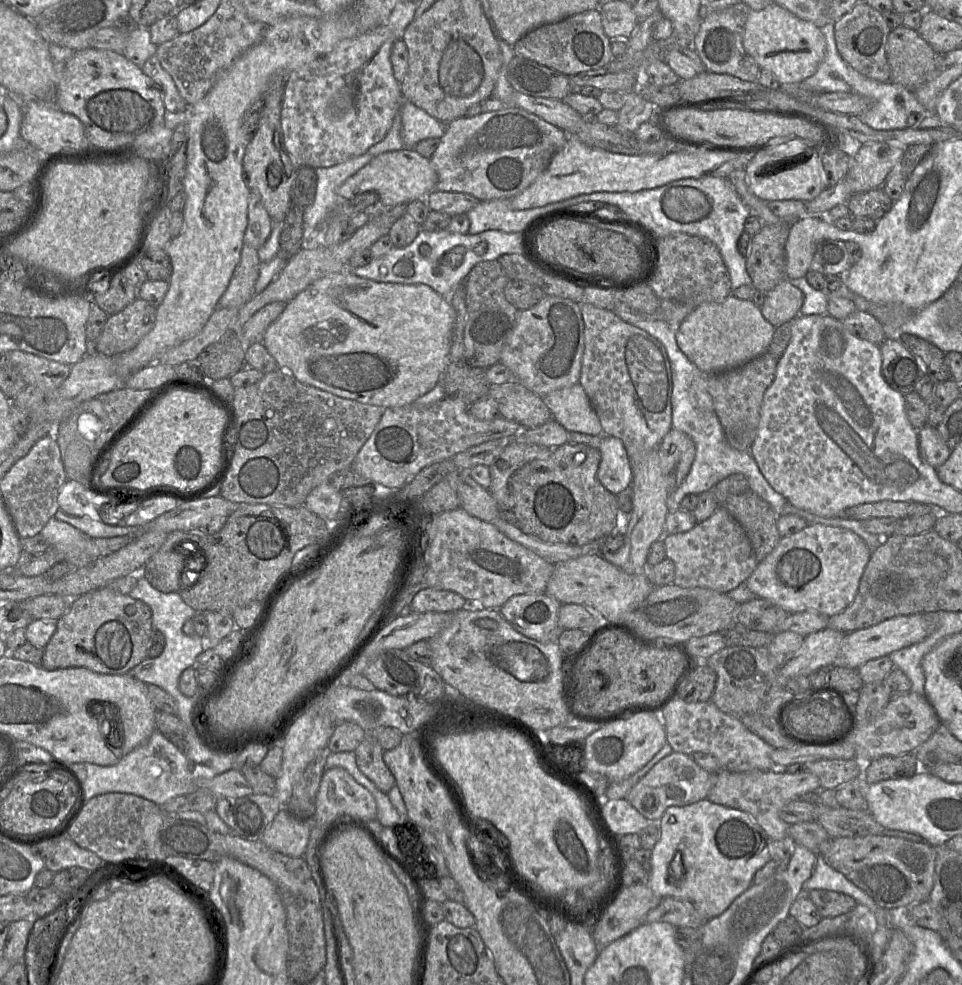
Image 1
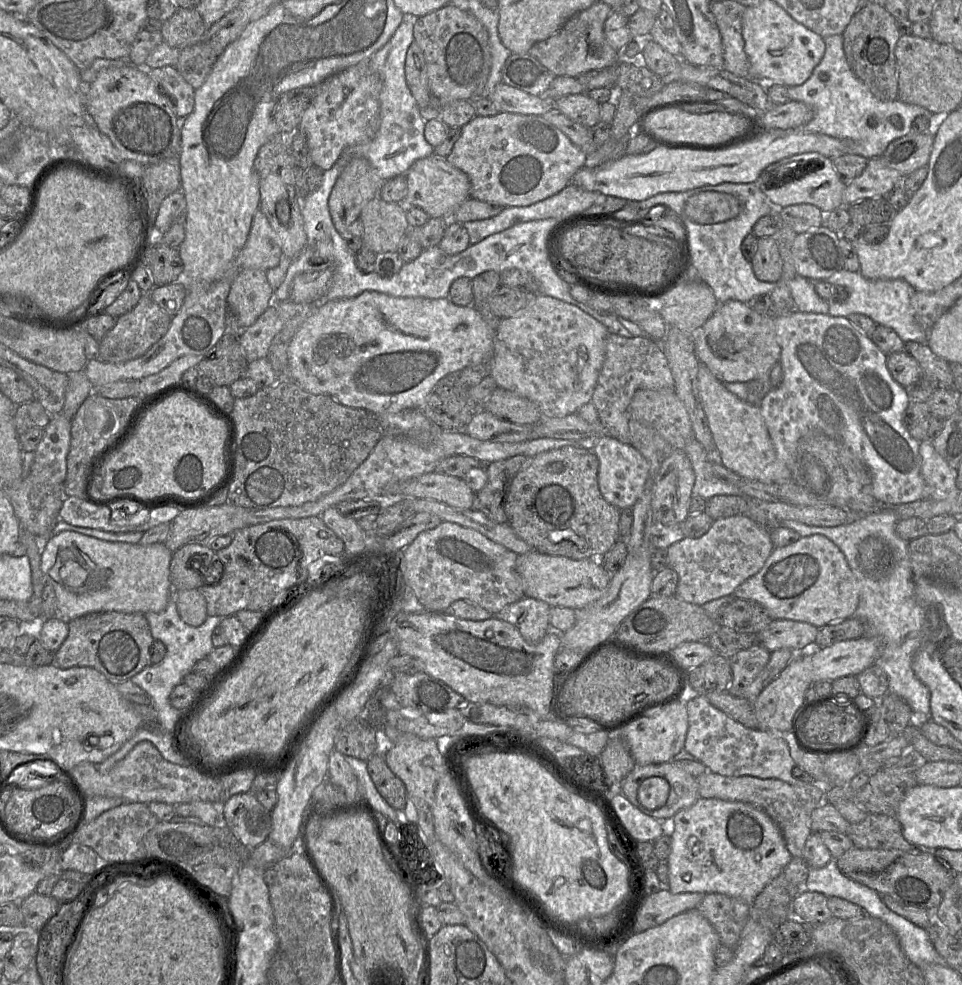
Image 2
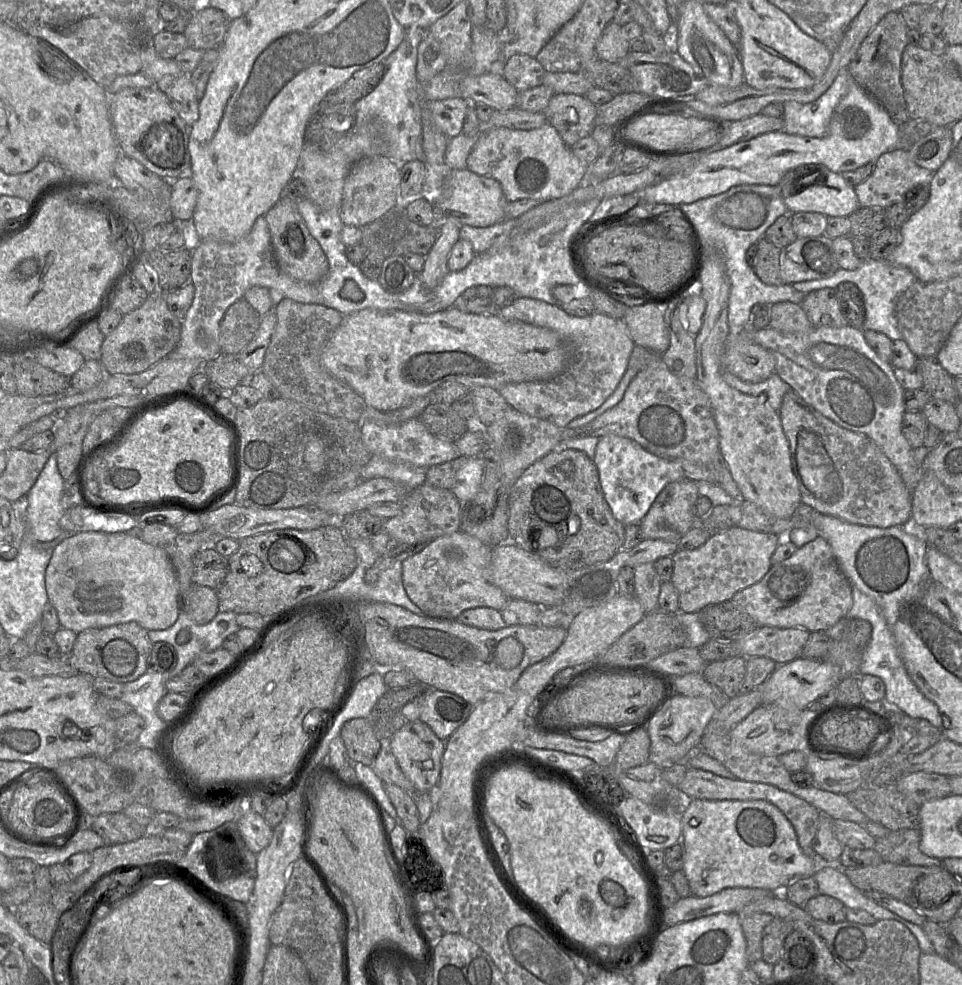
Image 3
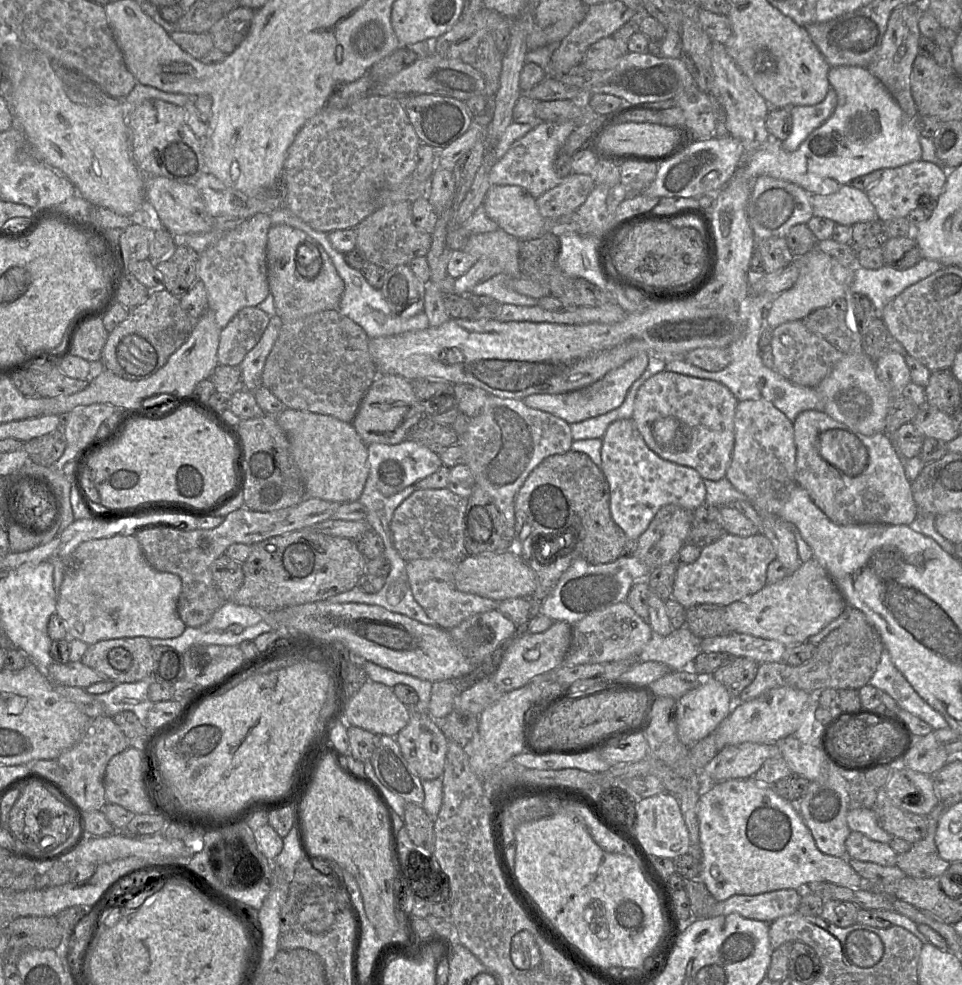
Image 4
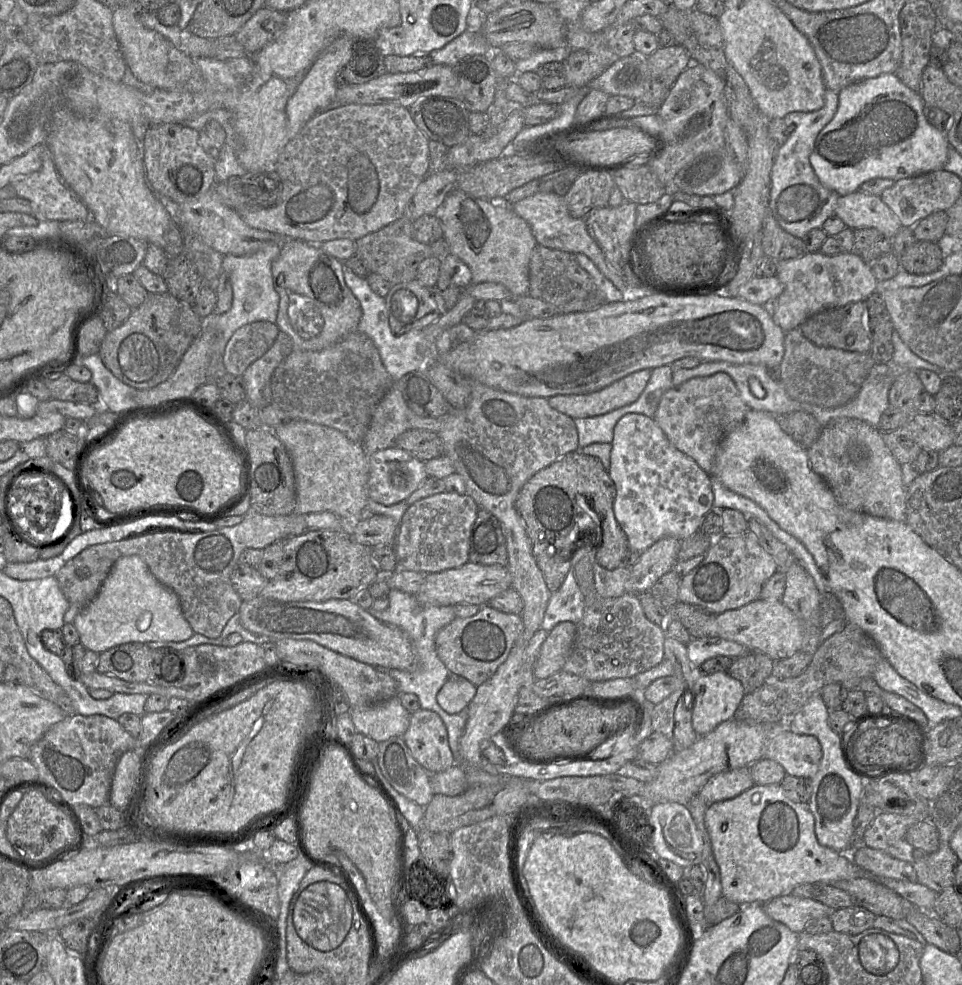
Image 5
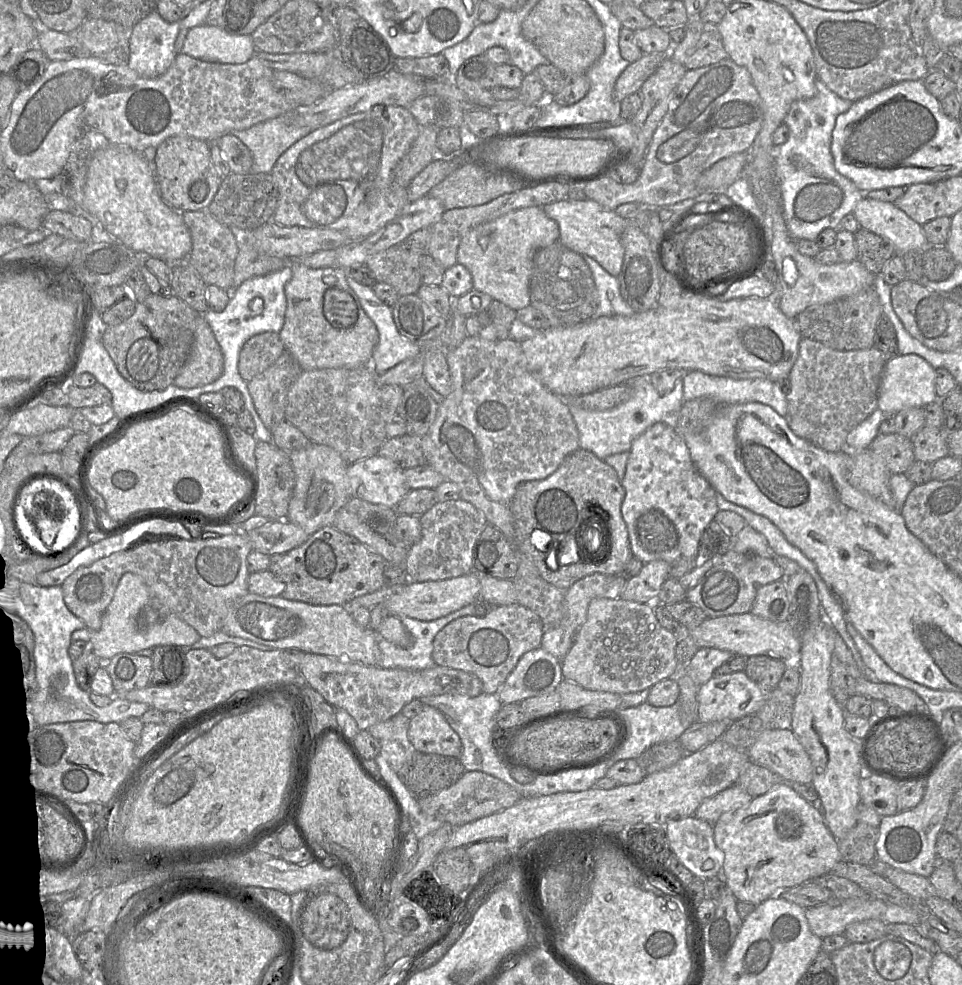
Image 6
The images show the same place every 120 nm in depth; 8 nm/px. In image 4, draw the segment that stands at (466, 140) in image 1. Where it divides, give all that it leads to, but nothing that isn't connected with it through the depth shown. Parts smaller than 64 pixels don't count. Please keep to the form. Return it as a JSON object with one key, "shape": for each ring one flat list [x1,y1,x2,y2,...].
{"shape":[[537,121,528,133,516,140,509,150,489,169,491,185,515,185,534,198,544,194,564,180,555,170,555,162,561,148,574,131,573,122,552,123]]}

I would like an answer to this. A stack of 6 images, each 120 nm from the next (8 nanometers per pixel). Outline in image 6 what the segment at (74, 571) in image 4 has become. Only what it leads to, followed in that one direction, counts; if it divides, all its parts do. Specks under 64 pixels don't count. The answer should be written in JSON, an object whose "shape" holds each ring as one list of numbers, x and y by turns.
{"shape":[[130,572,121,577,102,616,101,628,90,632,91,650,102,661,109,661,119,653,136,653,162,645,189,646,200,639,197,631,176,614,168,614,165,620,159,620,159,614,150,605,150,591,144,580]]}

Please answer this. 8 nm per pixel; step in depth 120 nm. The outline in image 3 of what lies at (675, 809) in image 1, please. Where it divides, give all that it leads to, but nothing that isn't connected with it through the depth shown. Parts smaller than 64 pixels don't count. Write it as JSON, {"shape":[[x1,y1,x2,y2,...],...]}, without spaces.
{"shape":[[693,799,682,815,682,830,683,830,683,846,685,850,685,862,682,871,686,875,691,892,693,896,707,897,721,890,728,888,758,888,764,889,771,893,779,893,783,891,792,881,814,876,814,874,828,866,839,866,838,863,830,863,824,860,822,857,813,853,811,855,805,854,800,848,797,840,796,833,793,826,784,816,784,814,774,805,762,800,705,800,705,799]]}

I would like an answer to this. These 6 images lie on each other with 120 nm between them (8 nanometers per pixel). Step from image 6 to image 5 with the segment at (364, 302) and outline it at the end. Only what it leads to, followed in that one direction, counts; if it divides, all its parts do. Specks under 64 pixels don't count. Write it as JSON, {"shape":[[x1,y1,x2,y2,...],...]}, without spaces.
{"shape":[[344,265,343,275,347,286,357,298,362,308,362,316,357,330,373,341,379,351,382,363,393,381,396,383,406,374,413,371,426,372,437,361,437,348,435,346,433,354,427,352,427,340,424,337,423,330,414,329,402,335,395,335,389,324,389,312,385,299,371,289,367,279,356,275]]}

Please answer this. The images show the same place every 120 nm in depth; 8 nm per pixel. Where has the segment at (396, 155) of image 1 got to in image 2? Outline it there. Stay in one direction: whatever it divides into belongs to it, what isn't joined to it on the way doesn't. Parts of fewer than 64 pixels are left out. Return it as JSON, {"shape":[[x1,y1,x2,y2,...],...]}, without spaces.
{"shape":[[432,155,419,159,405,173,405,177,407,180,407,195,403,203,397,204,404,204,405,207,419,207,431,218,444,218,449,220,449,217,459,207,459,205,466,199,470,198,470,180,468,176,458,168,451,165,446,158]]}

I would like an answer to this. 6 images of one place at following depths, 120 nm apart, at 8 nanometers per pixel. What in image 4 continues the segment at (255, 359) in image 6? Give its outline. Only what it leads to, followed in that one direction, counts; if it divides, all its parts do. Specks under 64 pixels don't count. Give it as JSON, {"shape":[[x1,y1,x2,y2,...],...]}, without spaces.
{"shape":[[257,306,244,307,222,328,218,346,218,363,239,366,246,354,255,347,269,324,270,316]]}

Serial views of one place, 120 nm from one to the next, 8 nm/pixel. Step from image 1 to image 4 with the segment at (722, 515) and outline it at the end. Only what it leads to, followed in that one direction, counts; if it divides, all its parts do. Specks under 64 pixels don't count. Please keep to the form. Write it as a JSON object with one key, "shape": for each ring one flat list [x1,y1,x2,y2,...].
{"shape":[[762,533,747,537,726,534,702,548,695,562,677,567,672,598,685,609,700,604,726,607,761,590,767,584,768,565,776,558,772,542]]}

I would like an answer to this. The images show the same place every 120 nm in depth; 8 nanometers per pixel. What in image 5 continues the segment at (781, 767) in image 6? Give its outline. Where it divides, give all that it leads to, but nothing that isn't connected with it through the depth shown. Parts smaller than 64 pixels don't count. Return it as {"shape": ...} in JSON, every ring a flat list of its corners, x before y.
{"shape":[[788,729,767,743,764,757,780,764,786,775,811,779,818,771,822,751,813,736]]}

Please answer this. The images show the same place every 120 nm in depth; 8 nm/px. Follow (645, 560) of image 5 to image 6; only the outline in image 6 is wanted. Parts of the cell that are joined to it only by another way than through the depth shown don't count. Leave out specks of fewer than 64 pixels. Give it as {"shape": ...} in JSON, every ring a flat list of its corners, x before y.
{"shape":[[662,560,645,563,638,575,626,580,620,598,627,601,652,604,669,577,670,564]]}

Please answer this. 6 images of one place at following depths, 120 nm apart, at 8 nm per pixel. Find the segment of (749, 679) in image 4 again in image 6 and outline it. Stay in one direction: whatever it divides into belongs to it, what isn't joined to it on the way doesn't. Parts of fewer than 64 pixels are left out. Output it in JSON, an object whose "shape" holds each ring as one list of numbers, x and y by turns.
{"shape":[[756,655,747,658,745,674,764,692,770,692,778,684,786,670,786,663,769,655]]}

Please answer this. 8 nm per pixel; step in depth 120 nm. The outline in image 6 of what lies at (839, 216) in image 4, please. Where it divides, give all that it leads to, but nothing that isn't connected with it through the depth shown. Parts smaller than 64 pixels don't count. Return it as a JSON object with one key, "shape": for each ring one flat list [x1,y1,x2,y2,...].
{"shape":[[864,196,856,204,852,214,862,229,888,239,898,254,909,251,922,252,930,245,922,225,911,219,894,203]]}

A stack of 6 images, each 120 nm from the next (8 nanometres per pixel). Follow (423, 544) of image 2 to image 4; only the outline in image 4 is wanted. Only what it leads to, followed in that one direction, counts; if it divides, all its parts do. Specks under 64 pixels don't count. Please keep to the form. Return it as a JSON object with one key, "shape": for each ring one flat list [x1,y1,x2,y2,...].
{"shape":[[429,558,408,561,406,564,408,582,414,599,423,608,428,617,438,627,445,630,456,627,462,621,477,613,497,610,498,602,457,590,455,573,459,563,440,558]]}

